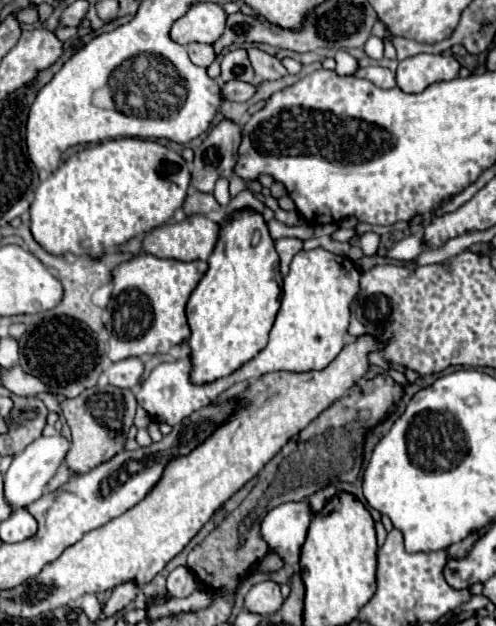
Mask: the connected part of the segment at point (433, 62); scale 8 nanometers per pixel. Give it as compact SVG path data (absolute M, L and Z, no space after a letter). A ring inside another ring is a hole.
M450 52L442 54L417 54L405 58L397 66L397 86L403 92L423 92L427 86L443 80L453 80L471 75L468 69L460 69L459 62Z

